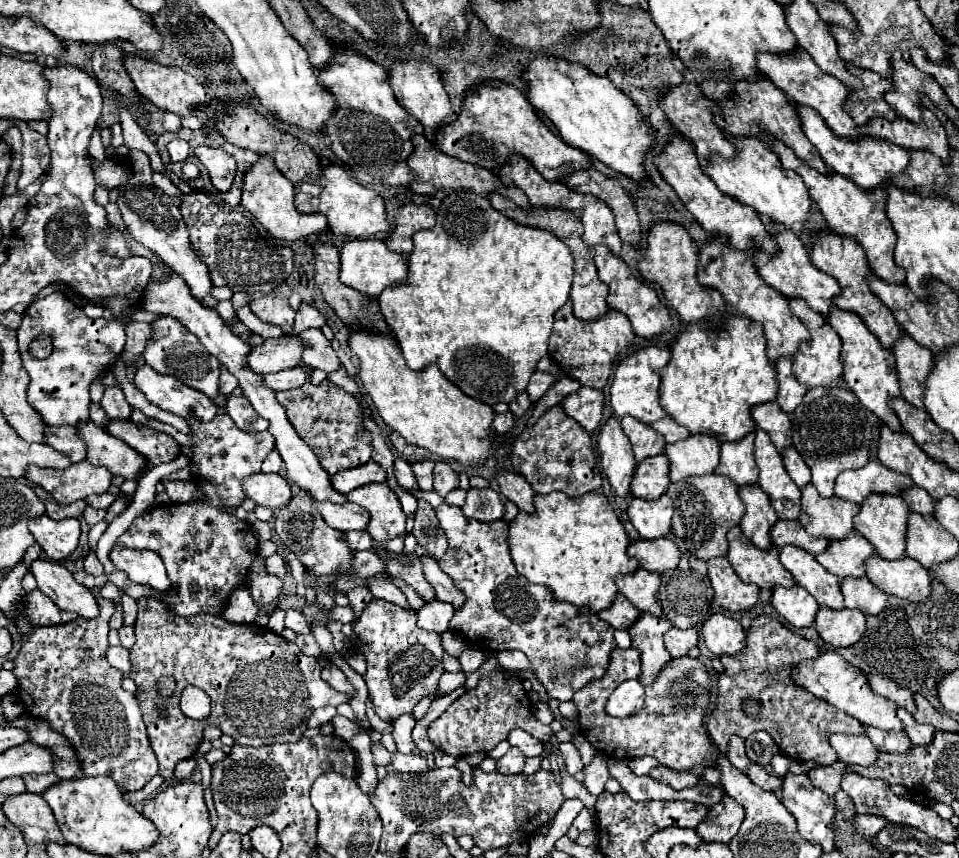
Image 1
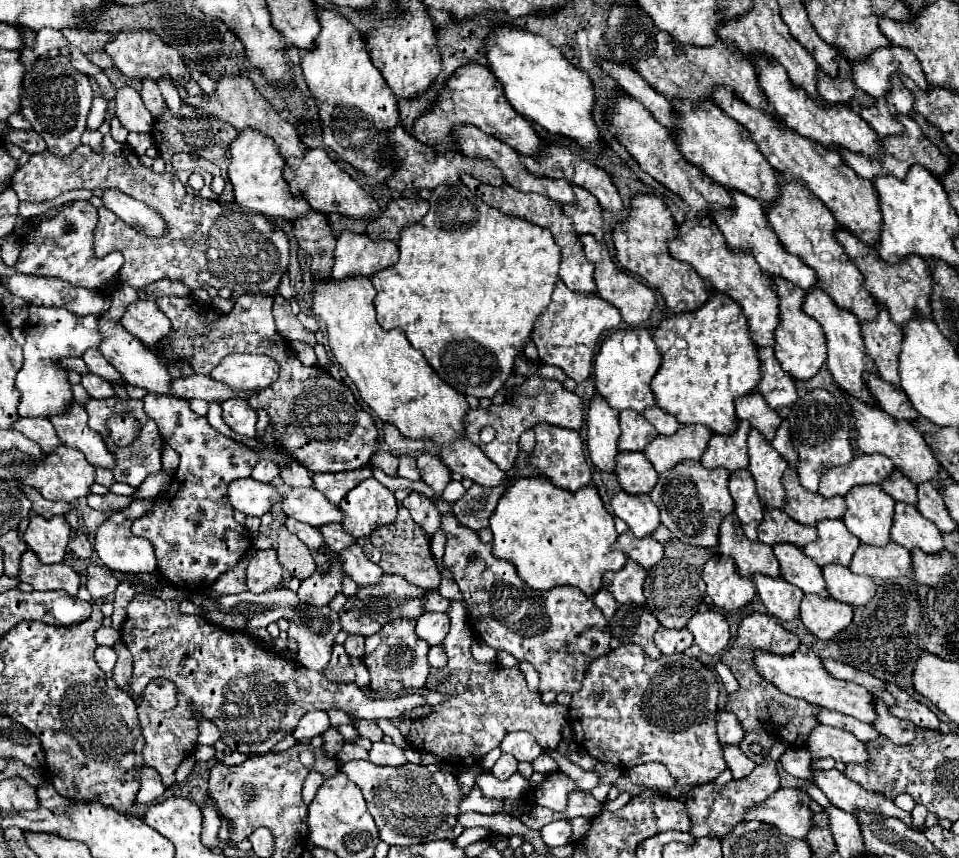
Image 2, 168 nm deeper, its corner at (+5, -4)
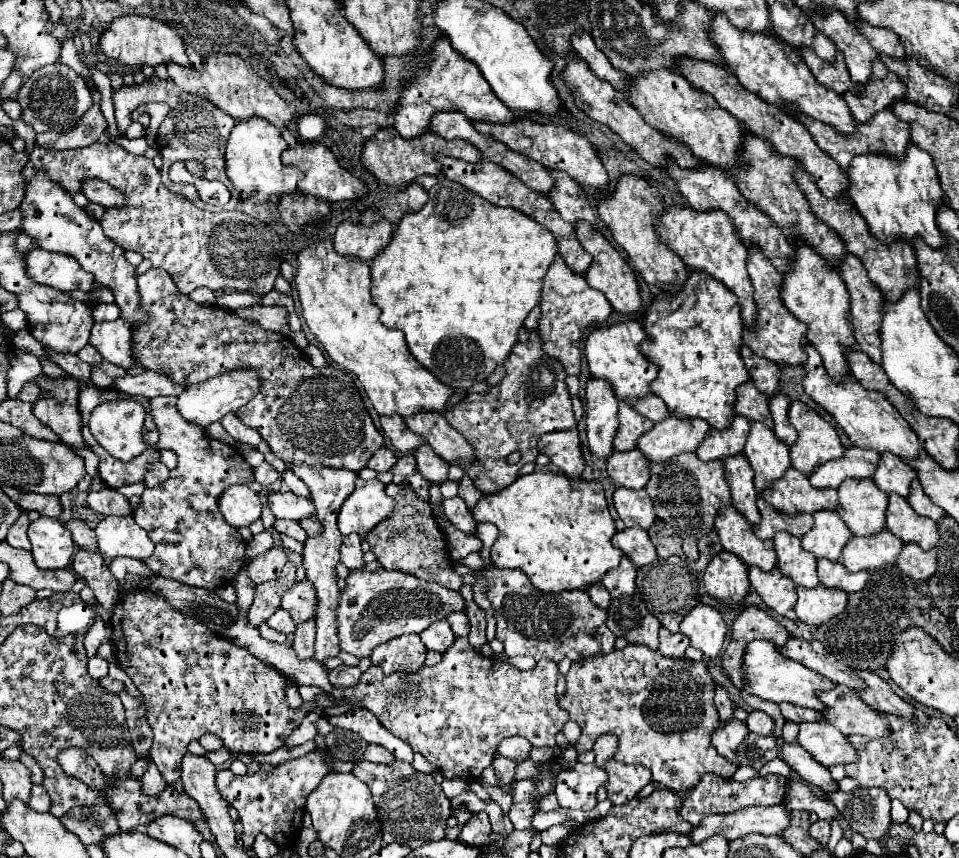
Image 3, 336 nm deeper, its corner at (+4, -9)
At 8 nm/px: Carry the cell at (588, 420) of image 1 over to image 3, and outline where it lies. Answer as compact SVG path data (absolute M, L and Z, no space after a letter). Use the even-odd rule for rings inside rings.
M519 330L517 344L513 346L505 366L501 384L489 386L483 394L467 394L453 408L445 410L447 422L473 446L475 462L465 468L465 474L483 492L491 494L507 488L519 478L519 470L527 462L535 462L539 450L537 440L541 434L571 430L577 426L567 392L567 372L561 362L543 354L543 340L537 330ZM519 452L521 460L509 464L509 454Z

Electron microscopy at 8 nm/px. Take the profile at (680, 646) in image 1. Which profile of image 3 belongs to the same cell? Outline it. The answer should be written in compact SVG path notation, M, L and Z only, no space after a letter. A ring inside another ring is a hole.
M667 628L659 630L659 652L667 658L685 656L685 648L689 646L689 638L681 632L671 634Z

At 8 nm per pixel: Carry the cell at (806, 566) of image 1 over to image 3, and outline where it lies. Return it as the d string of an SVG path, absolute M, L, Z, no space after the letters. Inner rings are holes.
M779 532L773 538L775 552L777 552L777 568L787 574L795 586L815 588L819 584L817 578L817 560L811 552L803 550L801 538L793 534Z

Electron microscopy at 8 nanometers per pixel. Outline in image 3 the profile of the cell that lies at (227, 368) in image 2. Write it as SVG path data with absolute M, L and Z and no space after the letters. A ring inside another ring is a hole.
M237 370L233 374L225 374L195 386L187 386L177 400L177 410L187 422L207 428L209 424L219 422L225 414L247 404L257 392L259 392L259 376L253 370Z

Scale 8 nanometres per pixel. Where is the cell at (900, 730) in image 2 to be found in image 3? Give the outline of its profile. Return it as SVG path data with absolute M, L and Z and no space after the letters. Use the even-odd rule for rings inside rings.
M835 686L835 690L819 694L819 700L827 704L823 716L827 722L837 726L841 734L861 734L869 738L883 738L889 734L885 718L881 718L873 708L869 708L855 690L847 686Z

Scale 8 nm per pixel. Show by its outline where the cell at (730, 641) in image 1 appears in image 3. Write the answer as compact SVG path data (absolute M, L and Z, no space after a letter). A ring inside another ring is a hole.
M699 604L683 618L681 632L691 640L693 648L701 650L709 658L715 658L723 648L727 626L719 610Z

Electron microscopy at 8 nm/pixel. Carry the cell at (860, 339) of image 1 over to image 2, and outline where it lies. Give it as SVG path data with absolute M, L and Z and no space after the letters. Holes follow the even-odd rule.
M814 287L814 289L810 289L806 293L802 309L812 319L816 319L822 325L822 329L824 329L824 335L828 339L826 341L828 343L826 365L828 365L828 371L832 373L836 385L840 389L844 389L850 397L854 397L854 399L858 399L862 403L868 403L868 405L876 405L874 395L868 391L866 379L864 379L864 373L872 373L872 367L866 365L866 349L864 349L864 341L862 341L858 319L850 311L836 307L836 303L830 297L826 297L826 293L820 287Z

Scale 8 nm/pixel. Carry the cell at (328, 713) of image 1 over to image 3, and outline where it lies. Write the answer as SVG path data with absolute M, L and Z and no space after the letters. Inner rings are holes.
M309 712L307 718L303 720L303 724L287 738L285 746L287 746L287 748L295 748L295 746L301 746L301 744L313 740L315 734L317 734L317 728L315 728L315 722L317 722L317 720L319 720L319 714L317 714L317 712Z

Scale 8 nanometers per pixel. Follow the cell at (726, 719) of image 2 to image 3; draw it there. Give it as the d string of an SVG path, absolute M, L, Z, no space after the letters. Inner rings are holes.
M715 684L715 708L719 710L721 722L733 718L733 702L727 696L727 690L721 684Z

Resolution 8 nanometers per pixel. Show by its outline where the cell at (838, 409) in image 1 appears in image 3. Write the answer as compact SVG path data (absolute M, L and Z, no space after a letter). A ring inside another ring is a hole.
M791 402L789 422L797 430L797 440L789 448L791 466L805 476L811 476L819 464L843 456L845 448L835 428L807 404Z

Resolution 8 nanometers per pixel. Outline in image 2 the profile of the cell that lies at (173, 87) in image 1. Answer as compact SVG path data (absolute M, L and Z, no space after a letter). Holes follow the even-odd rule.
M134 31L134 33L118 33L114 37L112 43L106 45L106 53L112 57L114 61L114 67L130 77L130 79L136 79L136 81L146 81L146 79L152 79L152 81L160 81L162 77L170 77L172 79L172 85L178 87L178 85L186 85L190 81L190 73L178 51L170 45L166 45L160 37L156 37L154 33L150 31Z

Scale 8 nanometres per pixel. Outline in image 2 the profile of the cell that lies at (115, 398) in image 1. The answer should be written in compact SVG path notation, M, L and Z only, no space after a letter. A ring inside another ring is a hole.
M90 373L82 377L82 387L88 391L90 397L94 399L108 399L108 397L116 397L116 391L112 387L112 383L108 383L106 379Z

